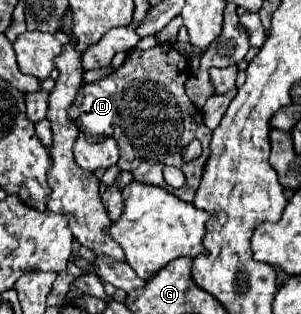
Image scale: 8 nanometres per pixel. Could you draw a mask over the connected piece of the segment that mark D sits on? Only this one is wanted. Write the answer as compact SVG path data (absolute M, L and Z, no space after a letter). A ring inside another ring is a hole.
M163 44L143 52L131 50L125 62L133 64L123 64L119 70L115 70L103 80L83 84L77 94L77 102L73 102L75 106L73 110L69 110L69 114L73 114L79 128L87 136L113 136L121 150L119 168L133 172L135 180L143 184L161 186L179 196L181 200L193 202L205 160L209 156L211 130L203 124L199 108L185 94L185 82L191 74L189 60L187 56L179 54L175 46ZM195 138L201 140L203 154L187 164L181 160L179 152L189 140ZM165 164L173 164L183 170L187 178L187 184L183 188L175 190L169 184L165 184L161 174Z

